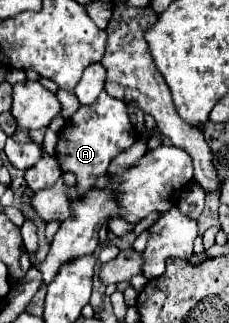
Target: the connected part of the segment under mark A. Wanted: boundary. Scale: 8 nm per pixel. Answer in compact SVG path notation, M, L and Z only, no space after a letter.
M106 90L90 106L80 106L64 124L56 142L56 158L62 172L72 172L80 182L80 192L86 192L100 174L108 172L110 160L136 142L136 130L130 124L126 104L112 98Z

